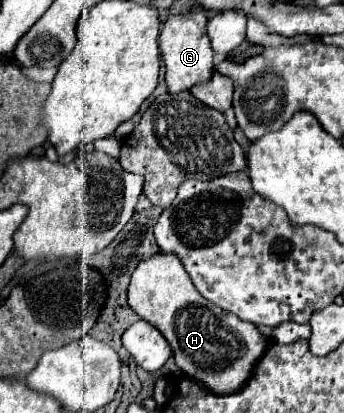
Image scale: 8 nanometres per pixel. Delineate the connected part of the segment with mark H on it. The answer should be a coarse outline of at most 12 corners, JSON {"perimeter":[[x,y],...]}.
{"perimeter":[[180,260],[138,264],[128,304],[182,374],[238,392],[268,348],[208,304]]}

